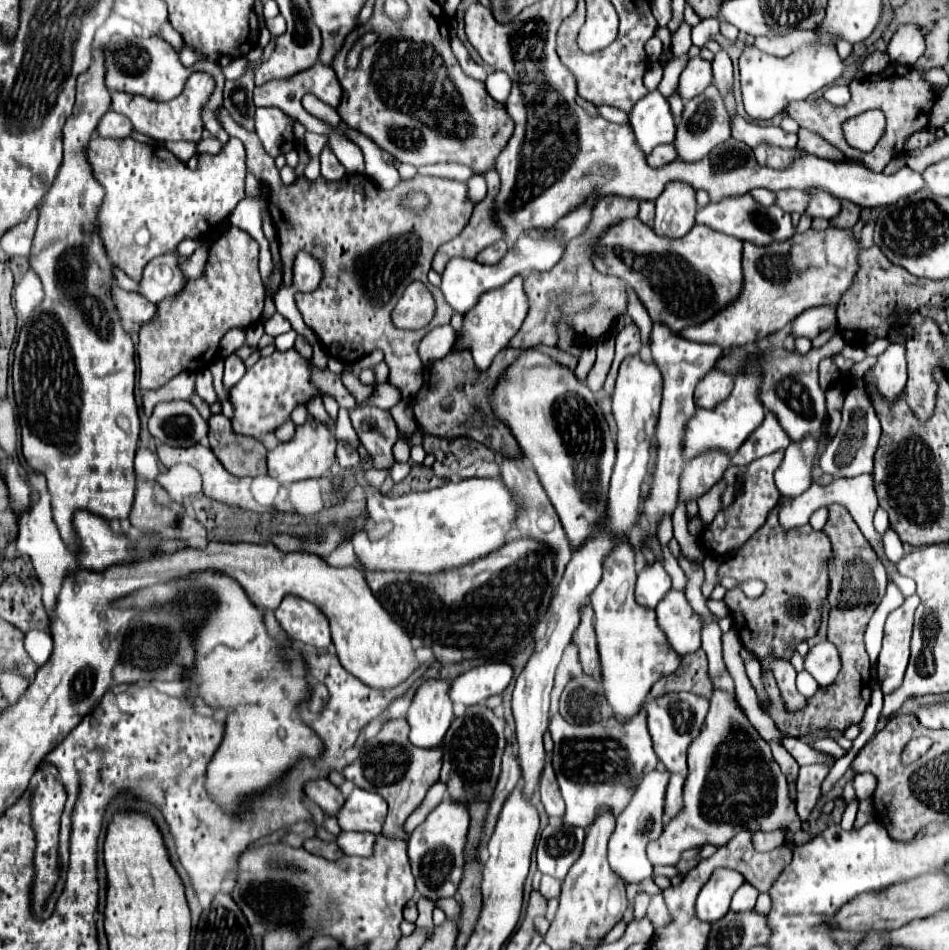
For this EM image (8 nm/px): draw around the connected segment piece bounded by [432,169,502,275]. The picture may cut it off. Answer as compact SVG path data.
M490 169L484 175L484 179L488 185L488 195L474 207L470 223L456 239L442 245L434 255L432 269L440 275L444 273L444 267L452 257L474 259L478 255L478 251L482 251L484 247L502 239L502 231L498 231L498 227L494 227L494 219L490 219L490 211L494 209L494 195L498 195L498 183L500 183L498 171Z

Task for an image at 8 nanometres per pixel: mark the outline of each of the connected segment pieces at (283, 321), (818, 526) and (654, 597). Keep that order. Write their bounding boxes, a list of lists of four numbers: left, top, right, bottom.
[[264,313,292,337],[809,509,828,531],[636,563,672,609]]

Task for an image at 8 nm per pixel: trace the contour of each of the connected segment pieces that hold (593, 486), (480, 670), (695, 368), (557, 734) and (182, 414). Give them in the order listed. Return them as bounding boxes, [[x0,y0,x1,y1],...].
[[490,349,616,547],[450,663,514,705],[630,323,722,549],[550,705,658,829],[148,401,208,447]]

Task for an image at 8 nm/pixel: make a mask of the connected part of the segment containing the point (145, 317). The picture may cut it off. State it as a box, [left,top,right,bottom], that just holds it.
[112,287,156,325]

